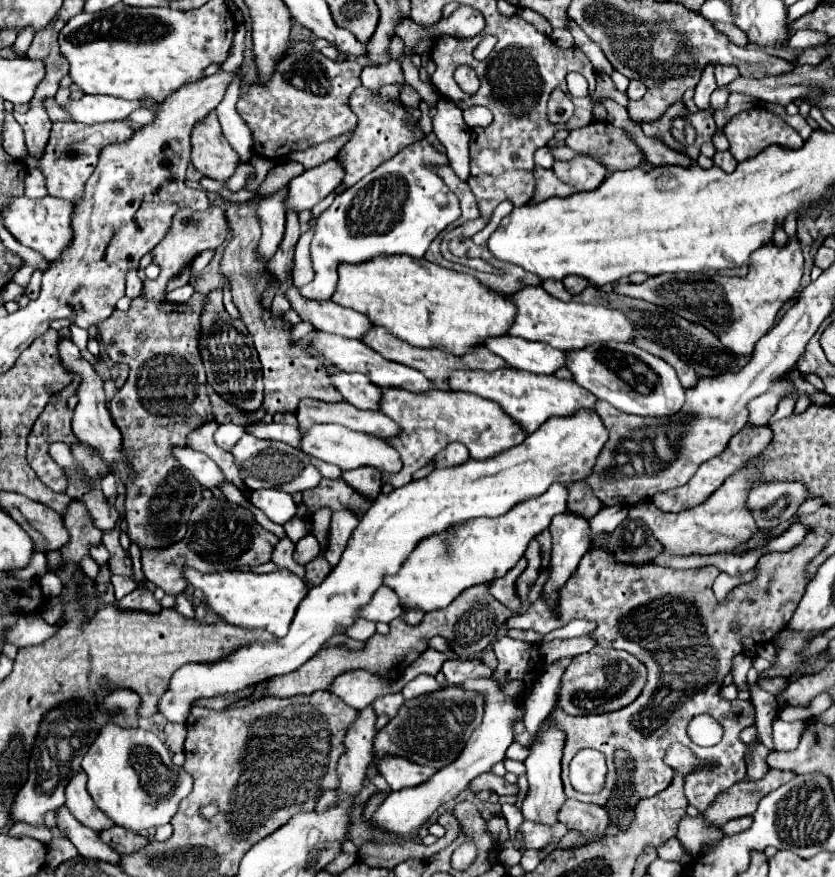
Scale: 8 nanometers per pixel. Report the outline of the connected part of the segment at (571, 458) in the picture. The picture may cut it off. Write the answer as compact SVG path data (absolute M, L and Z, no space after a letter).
M580 410L576 416L546 420L546 424L522 444L500 452L500 456L492 456L490 460L470 458L466 464L454 468L436 468L420 480L394 488L390 494L380 494L350 536L338 566L320 586L310 588L308 596L302 600L290 624L290 632L276 642L276 652L268 652L268 642L256 642L240 646L234 654L216 662L184 664L174 672L166 694L158 700L158 714L168 722L184 724L194 702L200 698L226 696L294 672L310 660L338 628L346 630L358 618L360 608L366 606L372 600L372 594L382 586L382 576L396 574L422 538L438 534L454 522L480 516L502 516L514 508L514 504L544 494L554 482L570 484L590 476L596 456L606 440L608 430L600 416Z

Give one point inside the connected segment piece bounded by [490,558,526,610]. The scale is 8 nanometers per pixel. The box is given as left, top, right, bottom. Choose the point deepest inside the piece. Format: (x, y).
(502, 589)

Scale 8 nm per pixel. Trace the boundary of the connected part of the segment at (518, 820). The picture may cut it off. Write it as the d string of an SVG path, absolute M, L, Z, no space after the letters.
M504 804L504 806L502 806L502 814L504 814L506 822L508 822L510 832L516 832L516 828L518 828L518 826L522 824L522 820L524 820L524 816L522 816L522 812L520 812L520 806L516 806L516 804Z

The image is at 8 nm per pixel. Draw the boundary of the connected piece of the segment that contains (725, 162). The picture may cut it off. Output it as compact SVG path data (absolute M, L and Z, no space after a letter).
M726 150L726 152L716 152L714 164L720 166L724 172L734 172L734 168L738 166L738 162L734 160L734 156L732 156L728 150Z

